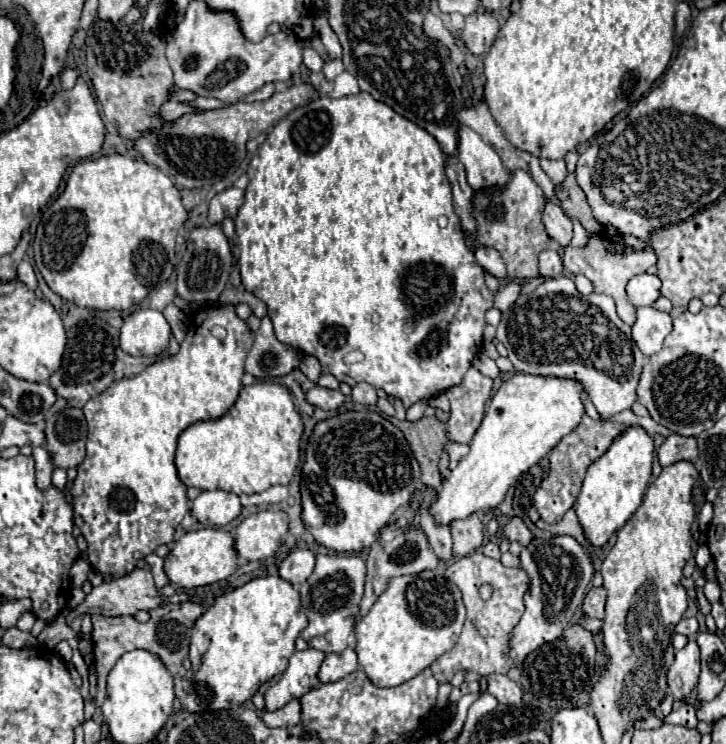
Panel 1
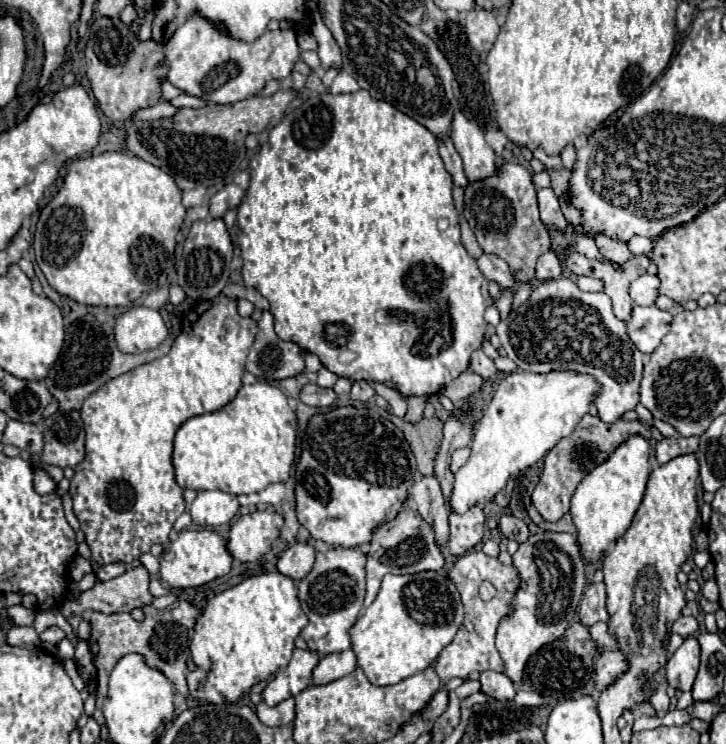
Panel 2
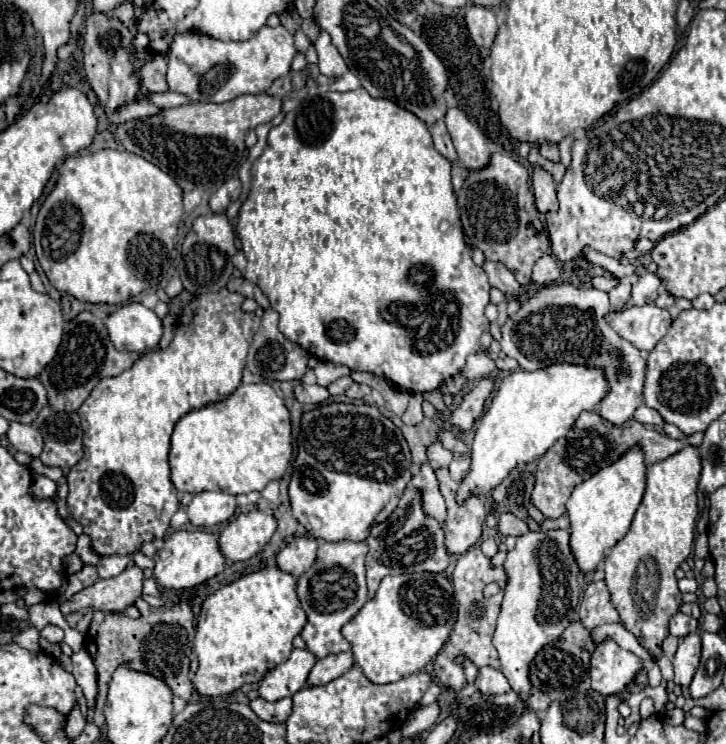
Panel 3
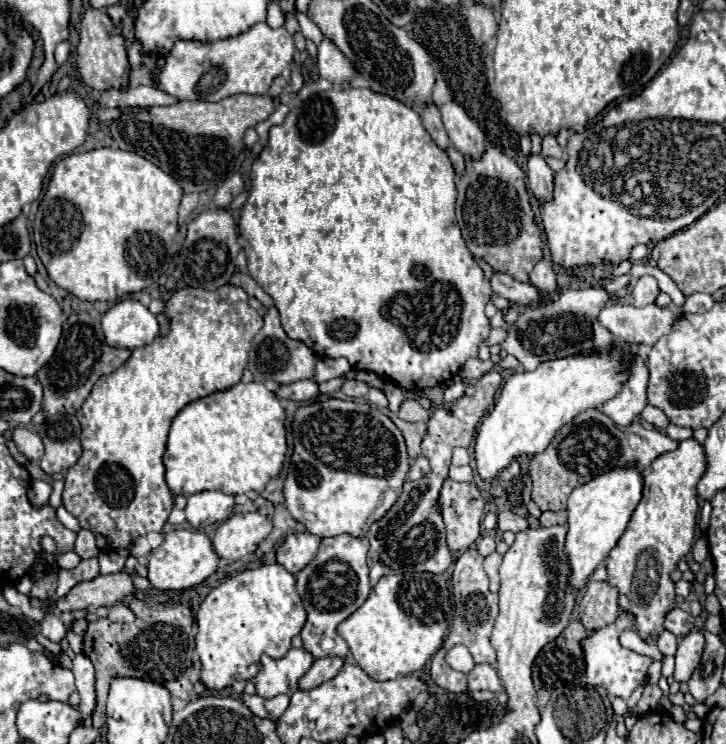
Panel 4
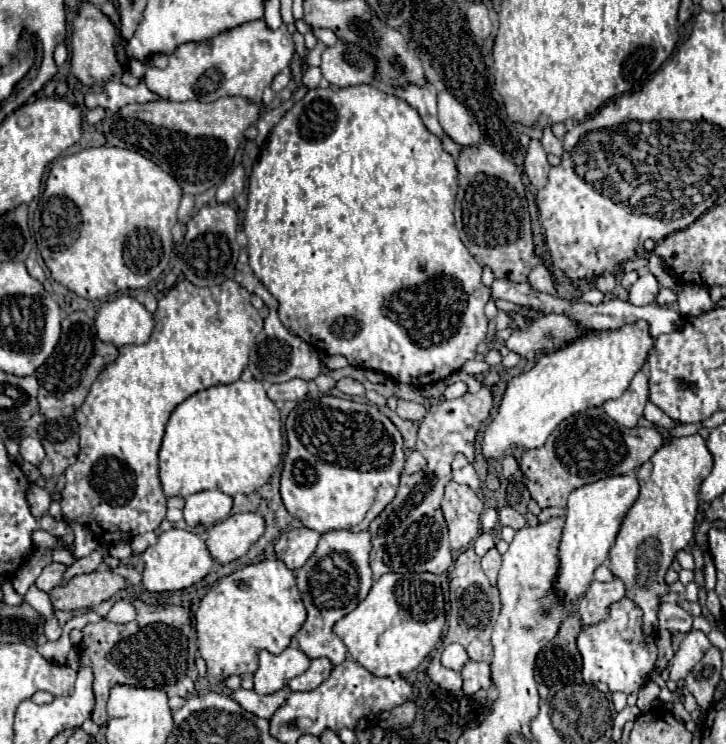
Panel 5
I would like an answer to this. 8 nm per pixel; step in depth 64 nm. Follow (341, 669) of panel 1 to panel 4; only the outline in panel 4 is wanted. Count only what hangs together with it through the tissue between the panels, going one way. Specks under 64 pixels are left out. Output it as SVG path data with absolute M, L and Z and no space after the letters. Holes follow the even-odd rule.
M336 656L314 660L312 668L298 680L298 688L300 690L312 690L312 688L320 686L322 682L334 678L338 674L338 670L342 668L342 664L344 664L344 660L336 658Z

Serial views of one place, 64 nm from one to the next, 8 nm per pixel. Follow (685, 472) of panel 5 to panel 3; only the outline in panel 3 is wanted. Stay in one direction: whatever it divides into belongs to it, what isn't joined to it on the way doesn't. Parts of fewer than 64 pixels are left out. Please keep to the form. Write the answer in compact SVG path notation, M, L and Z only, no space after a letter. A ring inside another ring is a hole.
M696 446L682 448L680 452L668 456L666 460L660 460L646 470L646 492L642 498L640 508L634 514L632 526L628 534L610 550L606 556L606 586L612 594L612 604L616 606L620 614L620 622L636 634L640 644L650 654L662 652L662 640L668 636L668 620L678 612L682 604L682 594L676 584L676 568L690 556L692 544L694 544L694 528L698 518L698 478L700 478L700 454Z

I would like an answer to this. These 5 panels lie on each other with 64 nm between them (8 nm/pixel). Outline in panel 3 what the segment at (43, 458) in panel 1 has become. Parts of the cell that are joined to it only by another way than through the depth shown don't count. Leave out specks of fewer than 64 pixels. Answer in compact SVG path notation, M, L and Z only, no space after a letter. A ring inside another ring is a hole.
M34 474L34 482L32 482L32 486L30 486L30 492L32 492L32 496L36 496L38 500L42 500L42 498L54 498L54 494L56 494L56 482L48 480L46 476Z

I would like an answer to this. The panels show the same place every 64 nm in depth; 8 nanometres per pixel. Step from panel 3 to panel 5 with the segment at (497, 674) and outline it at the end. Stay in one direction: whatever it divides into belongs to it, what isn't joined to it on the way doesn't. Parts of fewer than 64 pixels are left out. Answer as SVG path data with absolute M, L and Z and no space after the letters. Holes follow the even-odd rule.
M468 660L462 670L462 690L466 694L474 694L476 690L480 688L490 688L492 686L492 678L490 678L490 666L486 662L474 662L474 660Z

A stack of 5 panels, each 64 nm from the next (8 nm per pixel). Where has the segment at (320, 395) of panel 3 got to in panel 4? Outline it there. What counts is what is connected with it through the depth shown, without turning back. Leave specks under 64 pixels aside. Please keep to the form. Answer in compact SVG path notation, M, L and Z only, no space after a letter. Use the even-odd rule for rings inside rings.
M296 380L292 384L280 386L274 396L278 400L296 400L296 402L308 402L318 396L318 384L314 380Z

